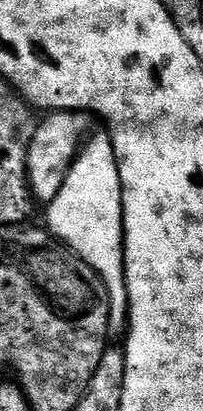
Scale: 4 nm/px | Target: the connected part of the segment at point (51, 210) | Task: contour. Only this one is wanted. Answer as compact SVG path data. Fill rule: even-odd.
M110 134L93 135L84 142L57 197L46 208L46 226L60 243L70 247L101 277L111 298L108 336L114 339L126 334L129 321L127 278L123 264L123 186Z

